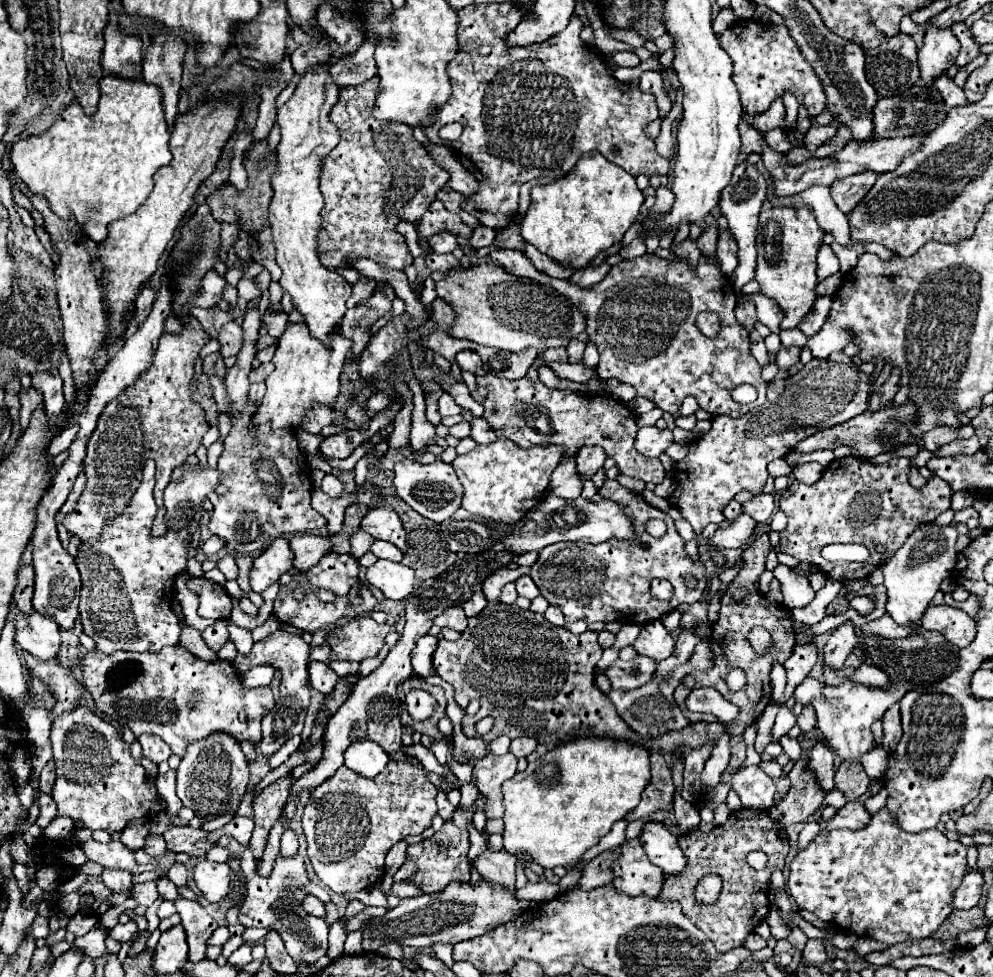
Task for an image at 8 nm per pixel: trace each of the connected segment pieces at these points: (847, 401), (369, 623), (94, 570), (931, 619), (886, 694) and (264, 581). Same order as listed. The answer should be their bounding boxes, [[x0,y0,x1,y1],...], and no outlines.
[[668,350,872,534],[326,614,394,662],[76,460,190,654],[922,606,976,648],[794,678,908,760],[250,538,292,592]]

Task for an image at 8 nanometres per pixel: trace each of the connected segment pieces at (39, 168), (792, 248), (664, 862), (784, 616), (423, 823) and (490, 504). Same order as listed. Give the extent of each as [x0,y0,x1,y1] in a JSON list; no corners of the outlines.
[[10,74,172,244],[756,206,824,328],[640,822,688,876],[692,534,796,734],[302,758,436,894],[452,436,562,522]]

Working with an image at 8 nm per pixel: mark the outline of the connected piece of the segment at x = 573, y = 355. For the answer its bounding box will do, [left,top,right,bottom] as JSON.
[566,338,586,364]

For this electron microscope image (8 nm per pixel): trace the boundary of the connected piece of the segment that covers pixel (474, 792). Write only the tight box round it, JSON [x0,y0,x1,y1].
[460,784,480,808]

